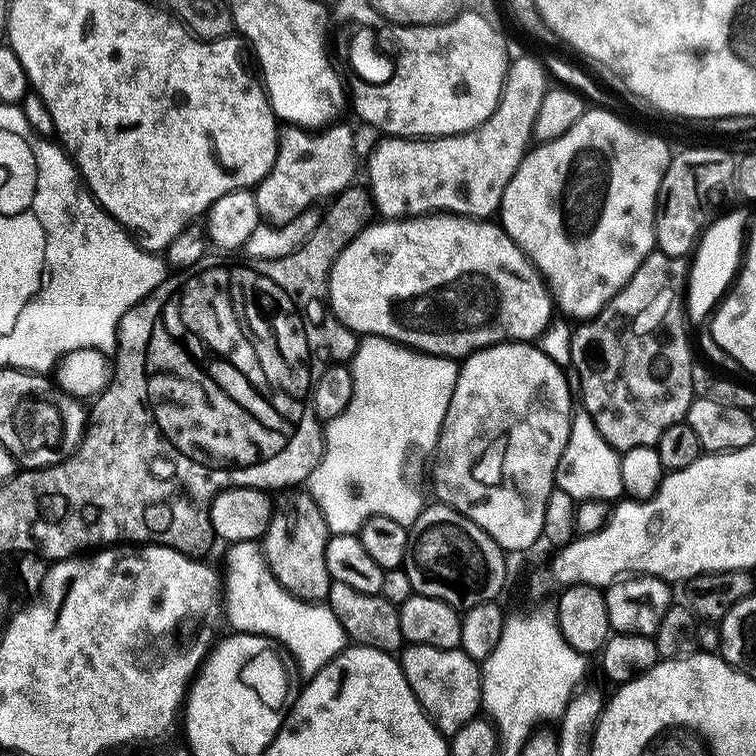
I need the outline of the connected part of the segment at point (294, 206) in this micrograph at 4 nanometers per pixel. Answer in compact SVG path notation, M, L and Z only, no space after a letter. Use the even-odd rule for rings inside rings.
M344 122L313 132L295 126L281 127L276 137L274 166L254 189L261 217L270 225L286 224L302 210L323 201L323 196L335 197L353 183L355 158L356 140Z

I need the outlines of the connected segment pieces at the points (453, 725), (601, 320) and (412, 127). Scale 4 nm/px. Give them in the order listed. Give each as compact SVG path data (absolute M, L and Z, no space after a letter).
M408 644L399 653L400 669L418 698L418 702L428 713L428 719L439 732L451 738L455 732L475 719L481 711L480 664L471 660L459 648L438 650L438 646Z
M652 251L644 259L642 266L638 266L638 270L634 270L630 282L626 282L626 286L622 286L622 290L615 298L599 314L593 316L590 320L583 321L572 333L572 362L570 368L571 371L576 371L576 376L580 379L580 388L578 384L579 403L590 414L594 426L598 426L598 434L602 434L602 438L606 438L606 442L610 442L610 446L621 454L634 450L638 446L646 446L647 448L655 446L658 438L662 438L662 434L666 434L666 430L670 430L670 426L681 423L687 417L692 405L694 399L692 391L694 357L692 357L692 344L688 341L688 327L690 327L690 324L686 319L686 281L689 271L690 264L685 257L667 256L662 251Z
M464 17L451 26L414 25L412 32L404 32L404 61L400 64L400 72L396 72L396 80L379 86L357 83L356 89L350 92L351 107L353 104L357 114L370 127L384 132L380 134L385 137L427 138L469 132L494 114L494 106L498 106L498 98L502 94L510 55L501 32L499 27L489 27L475 17Z

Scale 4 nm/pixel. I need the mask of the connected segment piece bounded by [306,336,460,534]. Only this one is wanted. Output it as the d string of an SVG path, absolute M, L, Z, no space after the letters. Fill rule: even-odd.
M364 336L355 345L350 357L352 374L352 393L350 402L338 418L327 421L324 433L324 457L318 466L309 474L306 491L317 502L326 503L326 519L329 529L337 533L359 533L361 526L371 516L394 518L403 528L409 529L425 508L423 500L408 485L404 477L404 463L408 460L408 451L412 444L428 444L434 446L440 441L440 427L446 418L446 410L450 406L450 398L454 394L454 386L458 382L460 364L453 357L431 352L417 352L395 340L387 340L384 336Z

